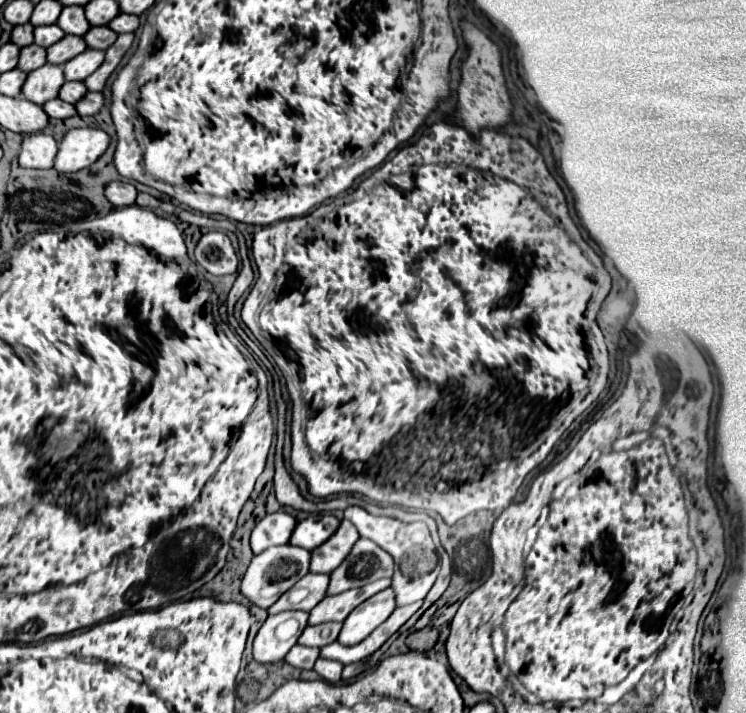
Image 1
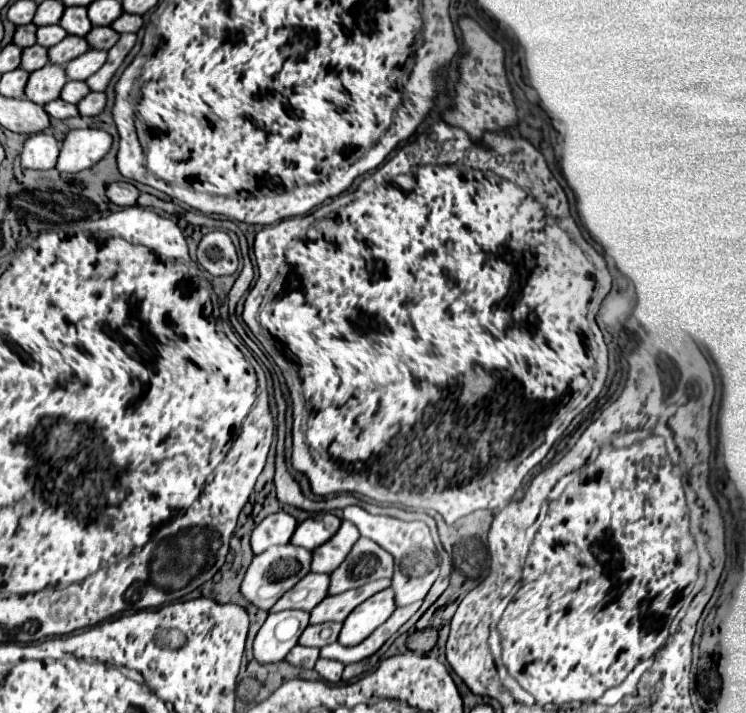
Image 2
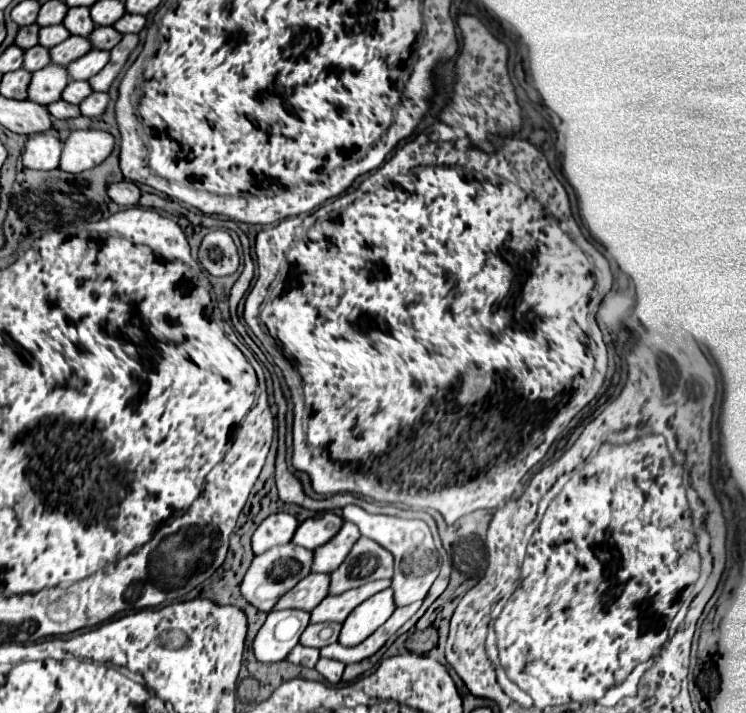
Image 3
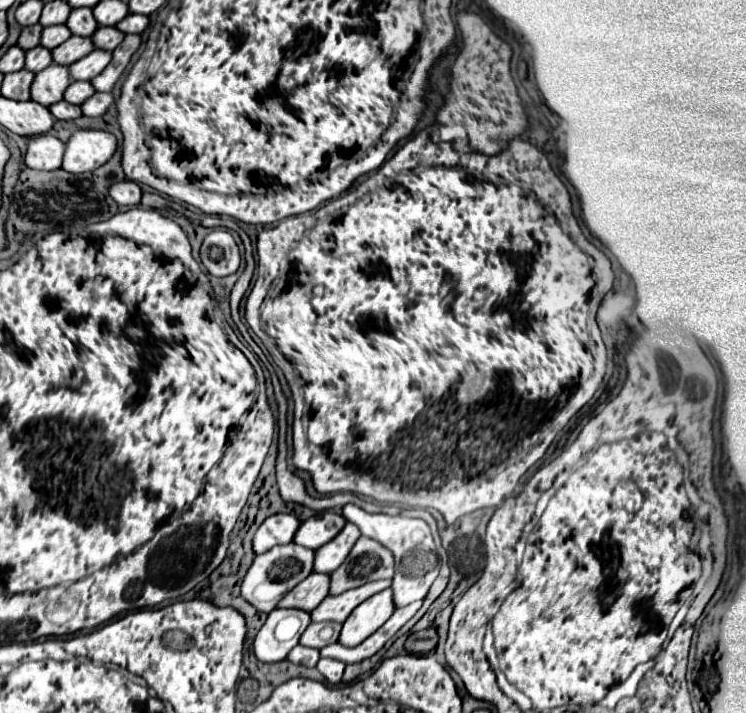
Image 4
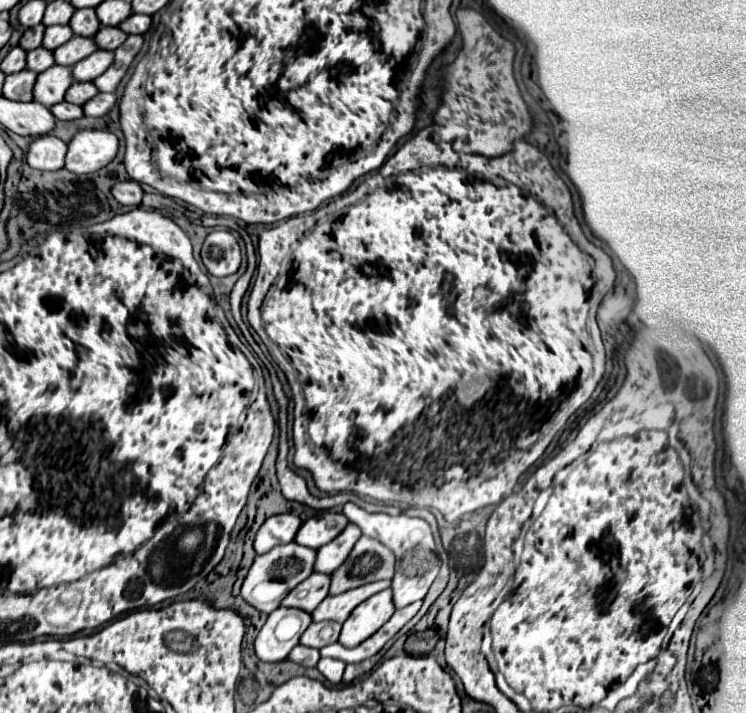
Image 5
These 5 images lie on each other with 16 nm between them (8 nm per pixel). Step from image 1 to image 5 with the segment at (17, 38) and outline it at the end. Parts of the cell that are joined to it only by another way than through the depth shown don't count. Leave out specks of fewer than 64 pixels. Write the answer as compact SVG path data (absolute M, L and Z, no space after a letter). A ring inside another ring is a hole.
M38 24L38 26L32 26L32 28L26 28L24 30L24 34L20 36L20 48L24 48L24 50L32 50L32 48L38 48L38 46L42 46L42 32L44 32L44 26L42 24Z

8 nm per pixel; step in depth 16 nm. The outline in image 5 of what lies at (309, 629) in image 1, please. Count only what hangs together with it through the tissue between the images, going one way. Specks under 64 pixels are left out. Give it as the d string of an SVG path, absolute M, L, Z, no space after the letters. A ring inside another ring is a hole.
M314 622L306 628L306 632L302 634L300 638L300 644L304 646L310 646L310 648L324 648L332 642L338 640L338 634L340 634L340 624L336 622Z

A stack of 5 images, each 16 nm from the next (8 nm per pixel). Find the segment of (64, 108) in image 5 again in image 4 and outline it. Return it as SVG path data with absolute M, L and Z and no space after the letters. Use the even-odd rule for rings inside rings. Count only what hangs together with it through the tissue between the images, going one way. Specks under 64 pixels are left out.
M64 100L50 104L48 110L50 110L50 114L52 114L54 118L58 118L58 120L70 120L70 118L78 118L78 116L82 116L82 112L80 112L78 106L68 104L68 102L64 102Z

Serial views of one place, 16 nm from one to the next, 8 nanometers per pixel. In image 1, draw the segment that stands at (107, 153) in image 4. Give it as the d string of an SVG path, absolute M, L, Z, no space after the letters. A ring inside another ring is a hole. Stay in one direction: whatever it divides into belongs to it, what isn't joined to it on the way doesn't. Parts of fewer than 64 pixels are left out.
M72 128L60 140L54 170L76 172L90 166L108 146L108 134L98 128Z

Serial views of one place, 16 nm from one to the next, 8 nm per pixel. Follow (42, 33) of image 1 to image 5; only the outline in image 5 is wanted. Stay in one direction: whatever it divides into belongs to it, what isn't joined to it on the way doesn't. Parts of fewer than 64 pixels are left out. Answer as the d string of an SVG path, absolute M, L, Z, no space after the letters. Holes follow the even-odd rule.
M48 26L42 36L42 46L48 50L54 50L68 42L74 36L74 32L68 26Z

